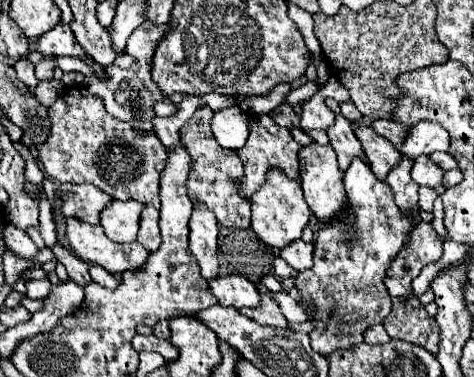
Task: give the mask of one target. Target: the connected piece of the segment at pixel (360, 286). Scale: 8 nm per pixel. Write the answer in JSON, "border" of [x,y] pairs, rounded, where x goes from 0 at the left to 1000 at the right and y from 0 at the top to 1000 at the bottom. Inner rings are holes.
{"border":[[[749,419],[728,456],[728,509],[741,557],[719,568],[715,584],[673,605],[665,637],[665,700],[622,732],[622,759],[635,785],[665,801],[665,844],[686,859],[669,859],[652,886],[656,923],[681,944],[766,907],[766,881],[783,859],[804,859],[825,828],[825,785],[808,753],[812,711],[850,658],[863,594],[871,594],[871,584],[838,552],[829,504],[795,477],[783,446],[757,419]]]}

